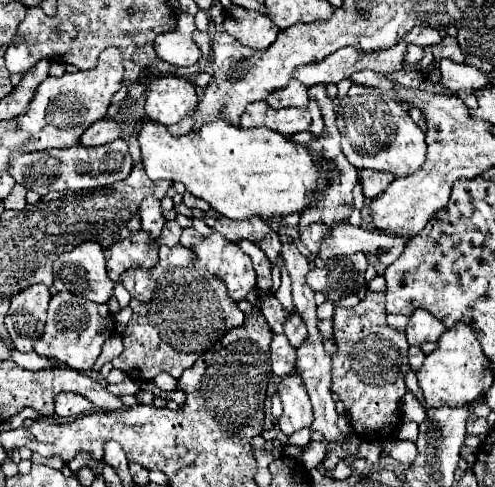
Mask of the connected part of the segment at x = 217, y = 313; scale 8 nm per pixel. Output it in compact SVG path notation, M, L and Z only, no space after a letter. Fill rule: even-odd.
M160 247L160 261L156 267L148 271L140 269L128 269L120 275L120 283L128 289L132 295L130 307L132 307L132 319L126 325L124 331L124 351L114 359L114 367L122 369L132 377L134 381L152 381L160 371L170 373L174 379L178 379L184 369L192 367L194 361L204 355L214 341L218 341L226 331L240 327L244 323L244 313L238 309L238 305L228 297L226 285L214 277L202 277L196 275L196 267L192 265L194 255L186 251L186 247Z

